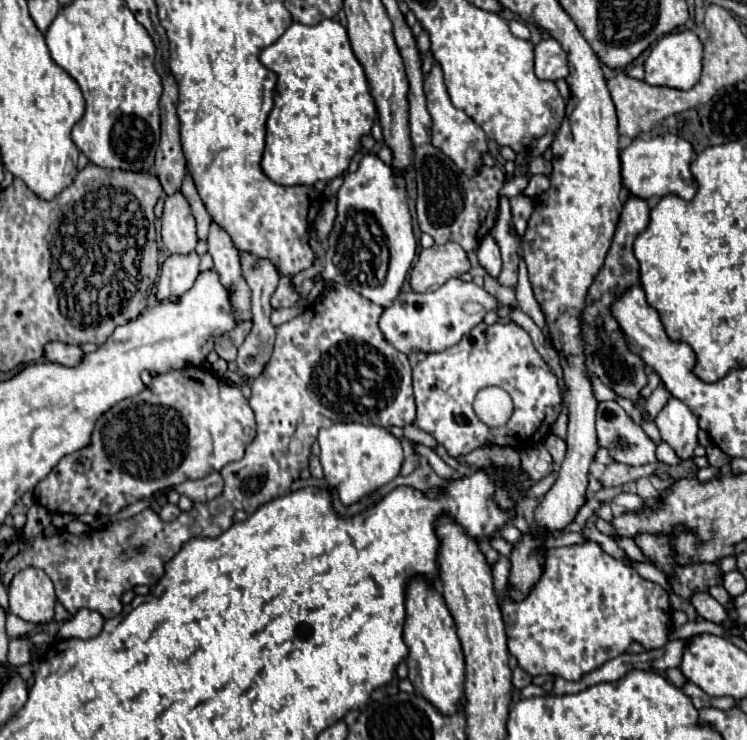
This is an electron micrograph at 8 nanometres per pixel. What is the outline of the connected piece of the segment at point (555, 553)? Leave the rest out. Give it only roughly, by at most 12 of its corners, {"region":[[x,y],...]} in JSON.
{"region":[[601,545],[543,551],[499,607],[529,675],[667,643],[669,593]]}

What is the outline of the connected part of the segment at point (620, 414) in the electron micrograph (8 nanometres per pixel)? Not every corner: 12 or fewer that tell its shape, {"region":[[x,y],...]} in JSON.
{"region":[[597,405],[597,443],[629,467],[657,463],[657,445],[619,407]]}

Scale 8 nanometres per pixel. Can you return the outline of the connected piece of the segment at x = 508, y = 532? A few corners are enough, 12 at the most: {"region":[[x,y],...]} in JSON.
{"region":[[513,523],[499,533],[509,543],[519,543],[521,531]]}

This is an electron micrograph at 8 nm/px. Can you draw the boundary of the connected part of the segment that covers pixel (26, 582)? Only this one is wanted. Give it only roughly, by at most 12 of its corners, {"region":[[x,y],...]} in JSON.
{"region":[[21,569],[7,587],[9,613],[53,619],[55,589],[45,571]]}

